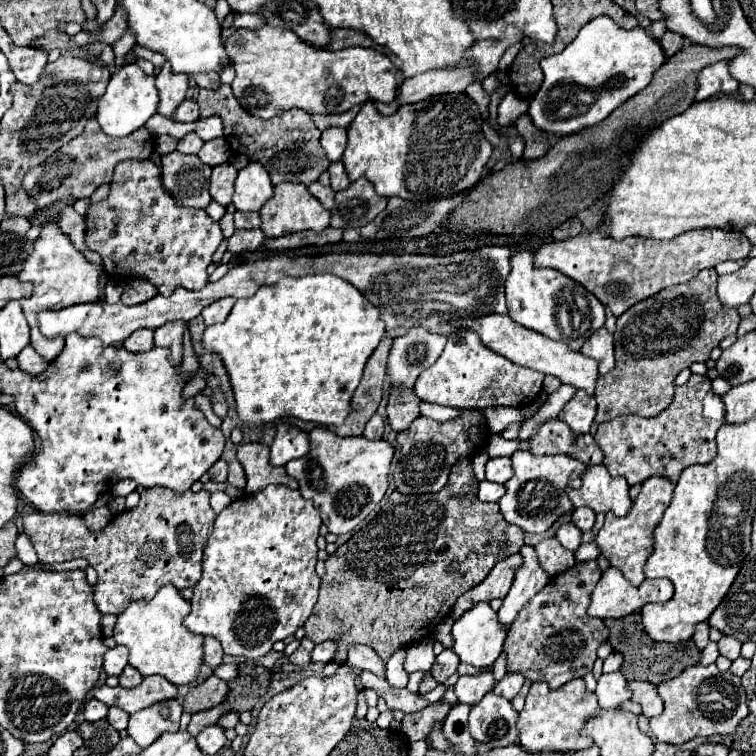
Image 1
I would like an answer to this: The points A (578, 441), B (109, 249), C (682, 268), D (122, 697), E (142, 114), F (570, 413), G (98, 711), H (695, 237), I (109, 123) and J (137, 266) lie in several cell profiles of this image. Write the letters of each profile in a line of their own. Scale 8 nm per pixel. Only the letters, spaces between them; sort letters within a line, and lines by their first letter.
A
B J
C H
D
E I
F
G

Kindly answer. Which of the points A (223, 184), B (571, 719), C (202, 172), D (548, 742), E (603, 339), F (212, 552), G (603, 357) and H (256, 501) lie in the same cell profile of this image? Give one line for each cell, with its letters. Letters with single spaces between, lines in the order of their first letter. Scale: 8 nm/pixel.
A
B D
C
E G
F H

